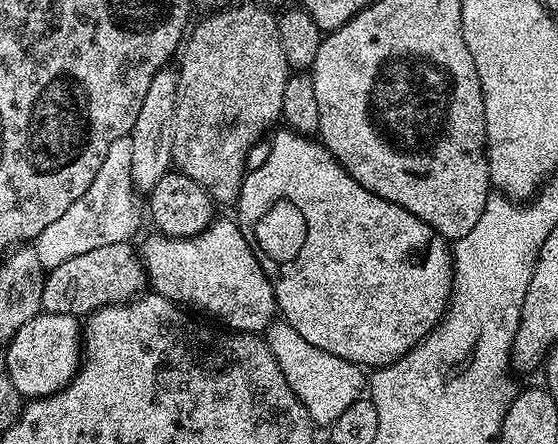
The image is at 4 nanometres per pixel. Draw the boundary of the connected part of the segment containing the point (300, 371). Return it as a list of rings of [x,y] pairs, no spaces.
[[[284,320],[270,323],[263,331],[263,337],[271,348],[271,356],[275,356],[275,364],[279,364],[279,372],[283,372],[283,380],[287,380],[287,388],[295,392],[314,427],[332,426],[347,408],[351,408],[351,404],[362,397],[367,386],[367,374],[362,367],[343,360],[343,356],[331,356],[331,352],[323,352],[323,348],[315,348],[315,344],[307,344],[307,340],[303,340],[303,336]]]

